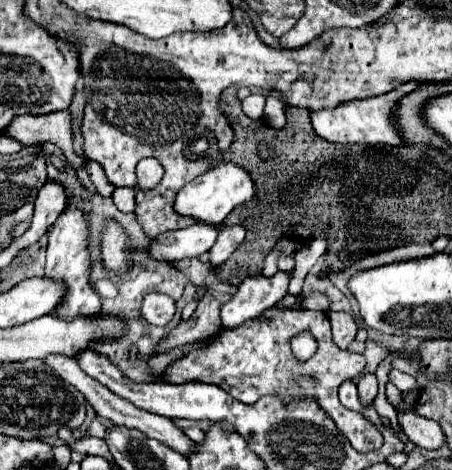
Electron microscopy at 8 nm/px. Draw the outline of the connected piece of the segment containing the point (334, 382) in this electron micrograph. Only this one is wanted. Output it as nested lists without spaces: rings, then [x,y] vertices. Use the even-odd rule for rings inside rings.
[[[273,307],[273,313],[261,315],[259,319],[249,319],[235,329],[223,329],[213,339],[215,341],[211,341],[207,347],[171,363],[165,369],[167,381],[213,383],[225,389],[235,400],[248,405],[254,404],[263,395],[277,395],[287,403],[311,397],[335,421],[337,429],[347,437],[355,451],[369,453],[383,445],[383,435],[377,431],[377,427],[373,427],[363,415],[343,407],[337,399],[337,389],[343,381],[357,381],[363,375],[365,357],[359,353],[341,351],[333,343],[329,319],[325,313]],[[299,331],[317,331],[317,353],[309,361],[299,361],[291,353],[289,341]]]

